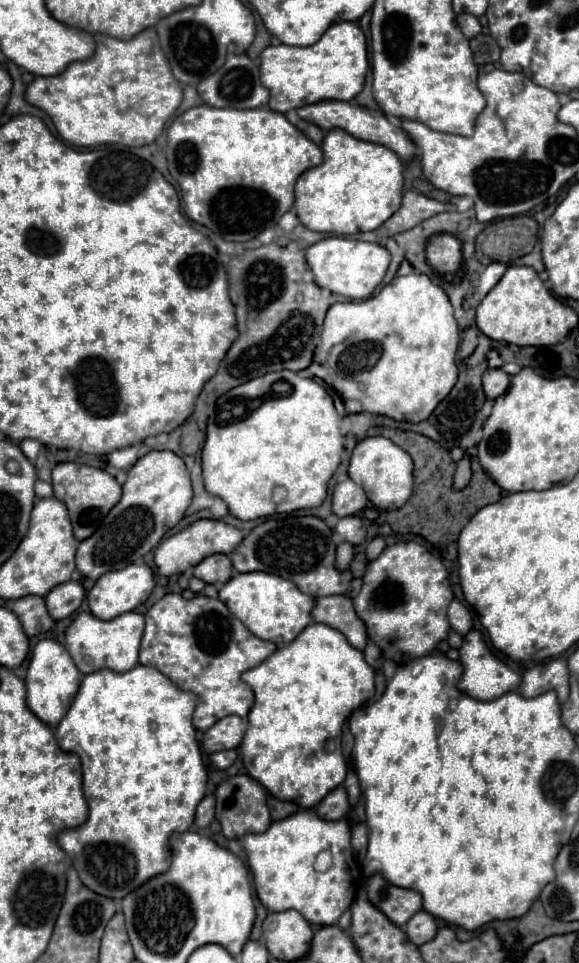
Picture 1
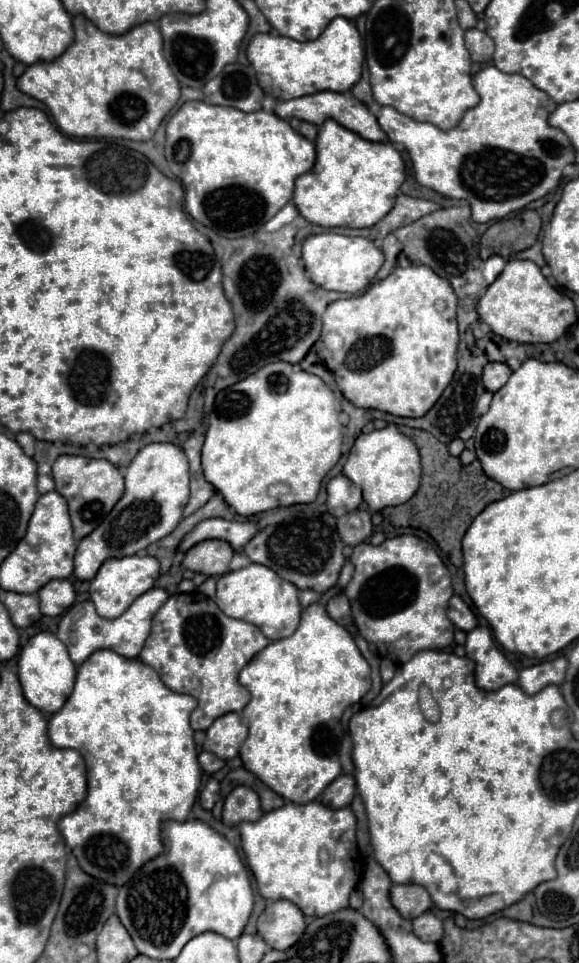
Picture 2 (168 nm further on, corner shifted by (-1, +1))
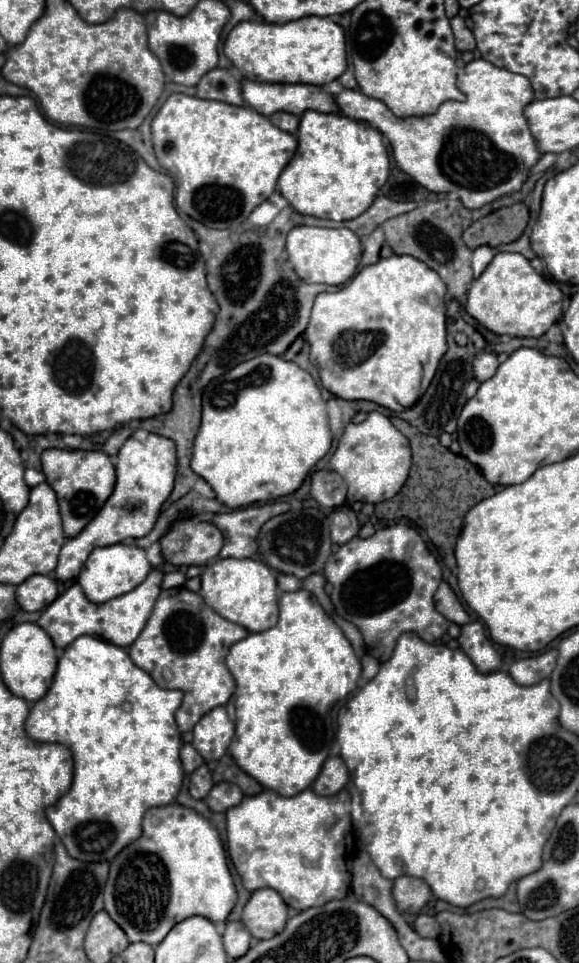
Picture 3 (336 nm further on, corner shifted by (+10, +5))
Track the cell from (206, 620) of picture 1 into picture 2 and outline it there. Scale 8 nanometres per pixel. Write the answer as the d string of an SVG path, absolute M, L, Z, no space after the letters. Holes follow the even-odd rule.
M198 591L176 593L154 615L140 661L152 665L172 691L196 697L198 707L190 715L190 725L196 731L206 731L214 719L230 711L240 713L246 707L250 693L238 683L238 673L268 643L256 625L226 617L214 599Z

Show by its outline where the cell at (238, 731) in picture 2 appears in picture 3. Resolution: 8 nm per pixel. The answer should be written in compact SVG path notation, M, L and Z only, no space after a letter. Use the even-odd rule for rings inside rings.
M215 707L193 729L191 745L201 753L205 761L221 759L233 739L235 723L227 717L225 707Z

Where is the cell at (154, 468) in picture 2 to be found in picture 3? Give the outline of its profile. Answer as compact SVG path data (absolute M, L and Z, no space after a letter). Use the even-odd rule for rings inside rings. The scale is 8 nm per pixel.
M149 433L145 441L137 441L129 437L117 455L117 485L103 509L97 513L97 517L77 535L65 541L59 553L59 563L55 567L55 579L67 581L75 579L85 563L85 557L95 547L107 547L121 543L125 539L139 539L145 537L159 515L161 505L171 495L173 479L177 471L177 457L175 457L175 443L167 437Z

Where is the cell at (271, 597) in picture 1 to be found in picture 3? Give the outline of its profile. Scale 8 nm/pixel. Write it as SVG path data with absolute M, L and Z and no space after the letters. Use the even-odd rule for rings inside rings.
M217 559L207 565L201 575L199 595L203 601L221 617L245 627L251 633L259 633L261 629L269 629L269 625L277 623L277 593L277 573L259 559Z

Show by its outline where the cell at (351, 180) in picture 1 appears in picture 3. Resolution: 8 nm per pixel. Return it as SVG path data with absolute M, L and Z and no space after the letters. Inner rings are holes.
M305 111L299 121L297 141L299 147L277 181L277 191L295 211L345 221L369 209L389 177L389 155L383 145L383 135L375 127L341 113Z

